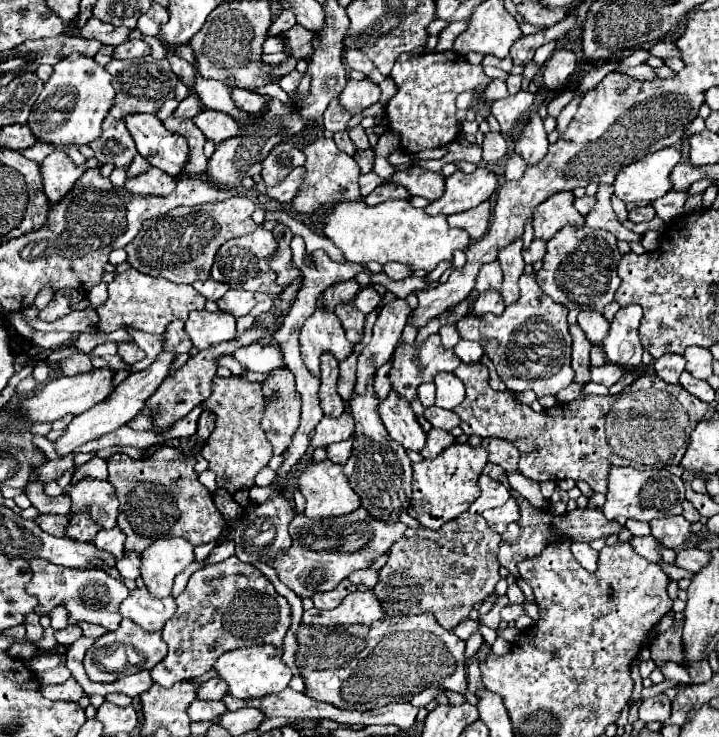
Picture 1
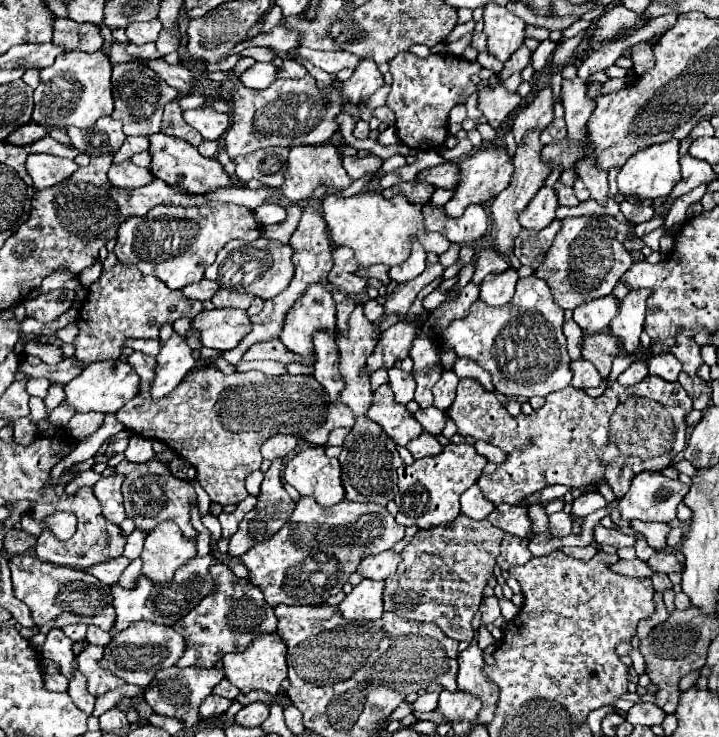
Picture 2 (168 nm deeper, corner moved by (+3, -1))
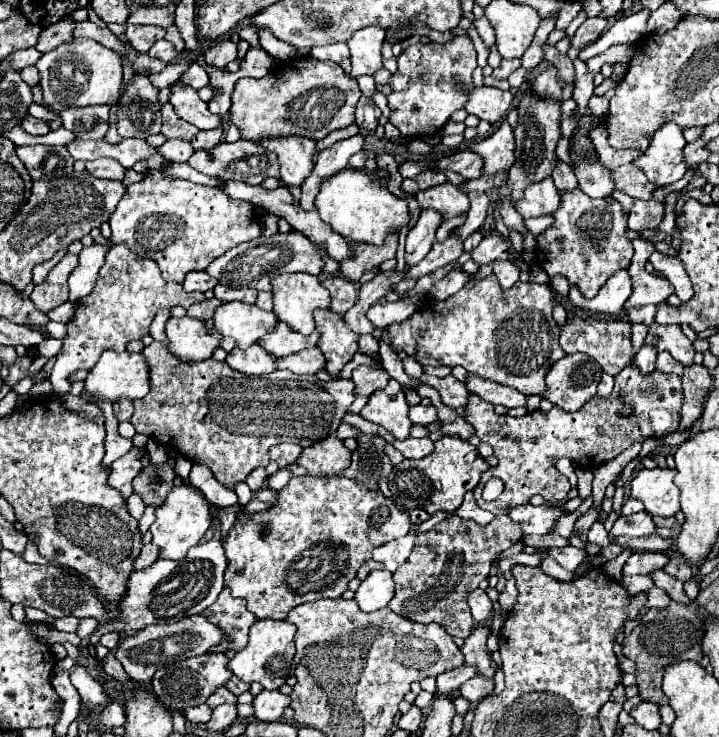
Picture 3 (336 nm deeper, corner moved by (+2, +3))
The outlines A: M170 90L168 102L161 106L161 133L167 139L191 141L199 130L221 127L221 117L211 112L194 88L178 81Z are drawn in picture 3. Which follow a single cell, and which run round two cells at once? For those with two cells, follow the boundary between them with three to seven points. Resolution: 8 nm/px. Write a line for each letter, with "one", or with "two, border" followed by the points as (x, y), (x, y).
A: two, border (167, 102), (180, 118), (199, 129)

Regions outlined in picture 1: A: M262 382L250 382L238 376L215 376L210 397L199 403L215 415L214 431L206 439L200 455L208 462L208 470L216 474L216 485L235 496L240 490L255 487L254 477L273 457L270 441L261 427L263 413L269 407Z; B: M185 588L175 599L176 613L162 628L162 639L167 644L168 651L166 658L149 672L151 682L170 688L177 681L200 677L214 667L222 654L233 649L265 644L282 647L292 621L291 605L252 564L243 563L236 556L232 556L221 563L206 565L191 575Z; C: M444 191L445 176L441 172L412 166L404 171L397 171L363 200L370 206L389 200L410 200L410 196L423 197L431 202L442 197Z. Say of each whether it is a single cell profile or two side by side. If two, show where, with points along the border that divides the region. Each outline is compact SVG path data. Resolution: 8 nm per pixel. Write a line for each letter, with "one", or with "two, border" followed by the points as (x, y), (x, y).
A: one
B: one
C: two, border (387, 181), (401, 184), (410, 195)

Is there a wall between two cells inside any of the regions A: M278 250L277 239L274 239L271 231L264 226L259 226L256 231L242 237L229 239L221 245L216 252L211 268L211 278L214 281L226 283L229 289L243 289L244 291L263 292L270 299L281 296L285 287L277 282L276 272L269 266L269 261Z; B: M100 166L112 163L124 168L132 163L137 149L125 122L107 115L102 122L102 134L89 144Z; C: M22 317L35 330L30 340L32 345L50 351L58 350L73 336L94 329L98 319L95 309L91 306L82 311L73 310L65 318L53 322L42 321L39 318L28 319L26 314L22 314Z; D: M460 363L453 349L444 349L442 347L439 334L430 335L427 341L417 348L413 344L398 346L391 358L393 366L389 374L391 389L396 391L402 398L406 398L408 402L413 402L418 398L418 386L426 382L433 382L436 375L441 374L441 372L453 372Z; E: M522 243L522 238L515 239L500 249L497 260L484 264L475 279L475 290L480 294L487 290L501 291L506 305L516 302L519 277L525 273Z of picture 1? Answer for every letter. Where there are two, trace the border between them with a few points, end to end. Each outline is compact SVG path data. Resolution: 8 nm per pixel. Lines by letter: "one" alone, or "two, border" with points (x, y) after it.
A: one
B: one
C: two, border (35, 331), (65, 330), (73, 335)
D: one
E: two, border (497, 259), (502, 272), (501, 290)

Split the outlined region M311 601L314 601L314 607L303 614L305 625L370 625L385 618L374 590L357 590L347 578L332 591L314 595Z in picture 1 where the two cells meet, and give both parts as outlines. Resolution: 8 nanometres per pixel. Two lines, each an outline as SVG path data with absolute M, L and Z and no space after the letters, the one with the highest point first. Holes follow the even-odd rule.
M343 579L338 587L332 589L332 591L325 591L324 593L318 593L314 595L311 601L314 601L314 607L319 610L330 611L338 607L349 593L353 593L357 590L357 587L350 582L350 579Z
M373 589L355 590L349 593L338 607L330 611L316 607L304 611L303 623L315 626L370 625L385 618L384 610Z

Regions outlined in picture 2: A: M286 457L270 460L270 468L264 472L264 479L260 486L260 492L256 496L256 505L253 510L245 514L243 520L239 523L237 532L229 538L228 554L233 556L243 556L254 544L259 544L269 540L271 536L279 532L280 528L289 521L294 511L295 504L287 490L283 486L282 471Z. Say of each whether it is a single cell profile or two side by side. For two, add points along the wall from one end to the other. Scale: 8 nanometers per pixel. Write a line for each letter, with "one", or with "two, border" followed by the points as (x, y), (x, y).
A: one

